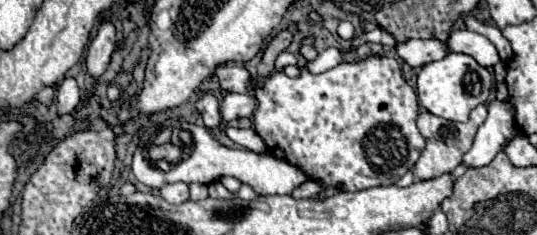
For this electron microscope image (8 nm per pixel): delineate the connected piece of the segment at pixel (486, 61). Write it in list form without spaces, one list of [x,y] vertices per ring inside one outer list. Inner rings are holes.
[[[454,30],[454,32],[450,32],[446,46],[448,46],[448,52],[454,50],[454,52],[462,52],[462,54],[472,56],[484,68],[492,68],[500,62],[494,44],[478,32]]]

